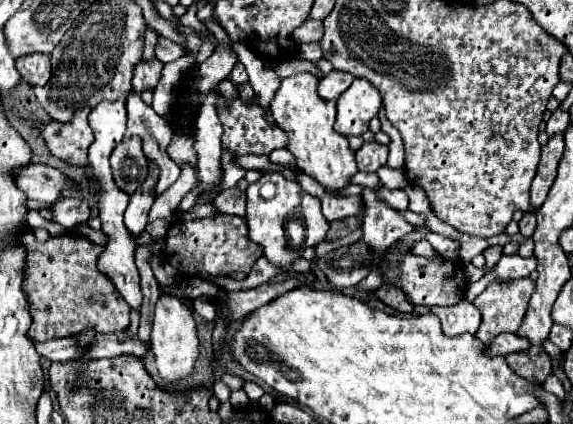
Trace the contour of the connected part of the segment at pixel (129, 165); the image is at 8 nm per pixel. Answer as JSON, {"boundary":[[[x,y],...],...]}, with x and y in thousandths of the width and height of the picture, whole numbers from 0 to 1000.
{"boundary":[[[222,323],[201,347],[194,361],[194,403],[211,450],[229,460],[246,441],[260,413],[260,389],[246,356],[243,323]]]}

